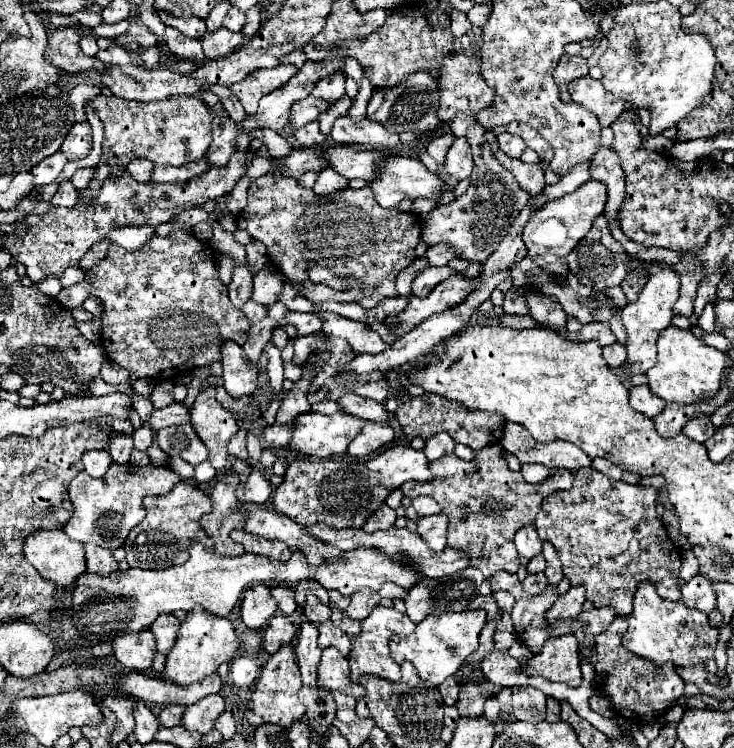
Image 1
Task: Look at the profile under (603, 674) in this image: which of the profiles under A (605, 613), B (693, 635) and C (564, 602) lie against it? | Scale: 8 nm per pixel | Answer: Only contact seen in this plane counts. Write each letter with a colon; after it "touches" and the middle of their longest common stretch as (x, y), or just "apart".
A: touches (605, 629)
B: touches (640, 655)
C: apart

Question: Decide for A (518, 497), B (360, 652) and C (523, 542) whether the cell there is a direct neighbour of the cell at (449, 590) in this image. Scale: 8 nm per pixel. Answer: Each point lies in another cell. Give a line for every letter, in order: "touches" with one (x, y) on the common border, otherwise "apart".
A: touches (479, 570)
B: touches (410, 618)
C: apart

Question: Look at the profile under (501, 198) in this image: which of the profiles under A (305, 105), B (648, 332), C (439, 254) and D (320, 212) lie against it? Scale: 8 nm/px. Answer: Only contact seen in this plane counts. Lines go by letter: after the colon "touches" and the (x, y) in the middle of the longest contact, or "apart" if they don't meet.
A: apart
B: apart
C: touches (446, 247)
D: touches (421, 231)

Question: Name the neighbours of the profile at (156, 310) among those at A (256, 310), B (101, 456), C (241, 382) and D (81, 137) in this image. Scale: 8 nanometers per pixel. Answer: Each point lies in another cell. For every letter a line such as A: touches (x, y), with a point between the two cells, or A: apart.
A: touches (245, 315)
B: apart
C: touches (224, 342)
D: apart

